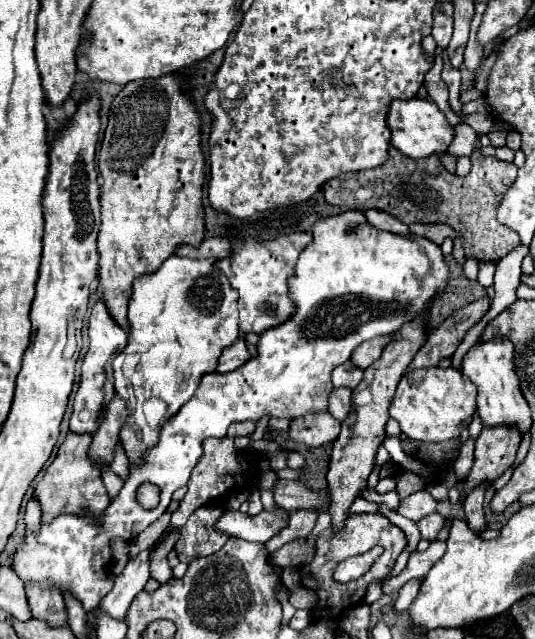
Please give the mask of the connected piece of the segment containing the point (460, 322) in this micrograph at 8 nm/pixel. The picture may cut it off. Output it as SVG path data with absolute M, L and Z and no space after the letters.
M486 295L478 301L462 307L450 319L446 319L436 331L432 331L428 335L426 343L416 353L412 363L408 365L406 373L414 371L414 369L422 369L422 367L436 367L440 363L440 359L452 357L456 347L460 345L462 337L466 335L466 331L470 327L474 327L486 315L486 311L490 309L490 301L492 299Z

